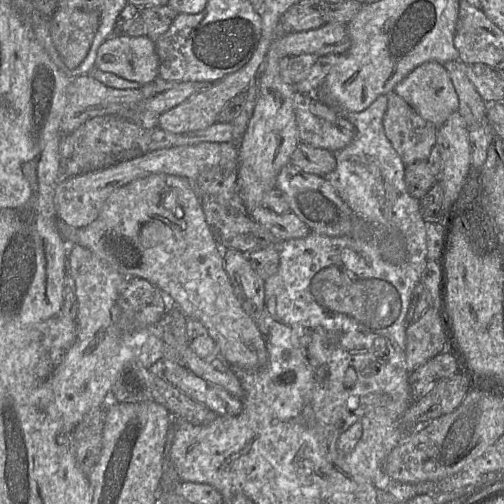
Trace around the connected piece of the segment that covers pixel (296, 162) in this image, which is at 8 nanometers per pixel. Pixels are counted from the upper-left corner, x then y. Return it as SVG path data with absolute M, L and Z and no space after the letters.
M299 143L290 158L291 164L310 174L325 177L336 167L334 153L321 148Z

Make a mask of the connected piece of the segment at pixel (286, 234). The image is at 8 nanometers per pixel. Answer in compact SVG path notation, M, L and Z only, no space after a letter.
M262 205L248 211L248 215L265 227L278 241L305 238L311 233L310 227L291 211L277 214Z

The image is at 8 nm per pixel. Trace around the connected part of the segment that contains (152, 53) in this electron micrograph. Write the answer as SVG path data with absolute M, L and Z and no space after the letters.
M117 33L109 37L98 49L95 68L103 72L113 73L143 86L154 82L158 78L159 59L154 42L146 35L131 37L124 33Z

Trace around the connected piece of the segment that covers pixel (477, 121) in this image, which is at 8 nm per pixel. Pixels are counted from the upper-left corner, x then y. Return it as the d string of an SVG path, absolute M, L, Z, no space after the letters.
M460 60L443 64L459 99L459 113L467 127L486 124L487 103L480 97L467 75L467 65Z

